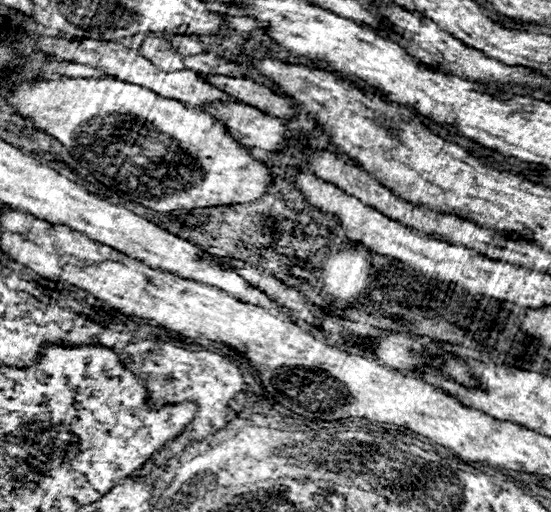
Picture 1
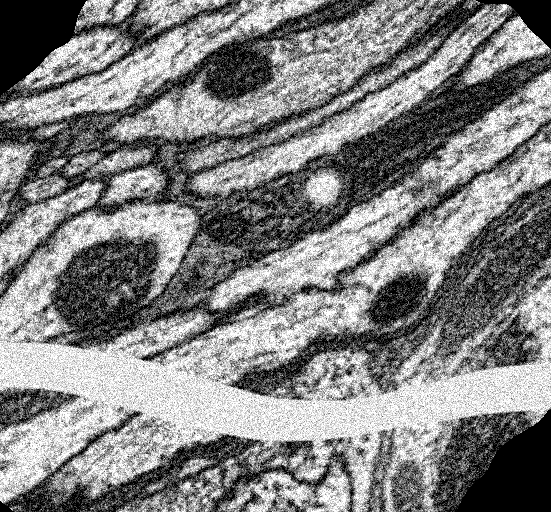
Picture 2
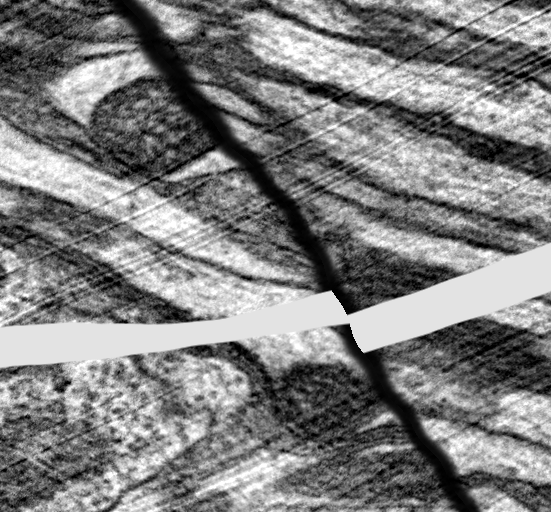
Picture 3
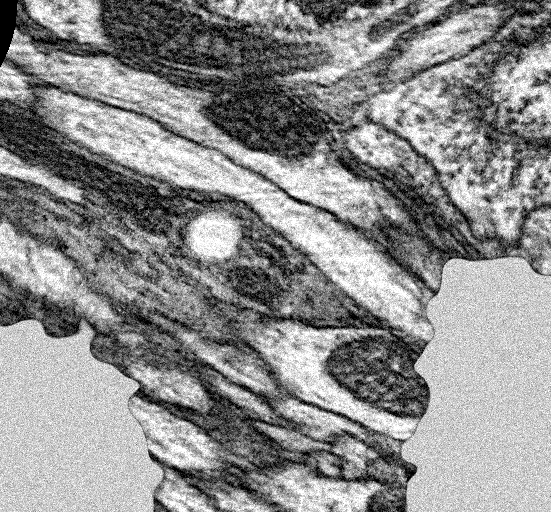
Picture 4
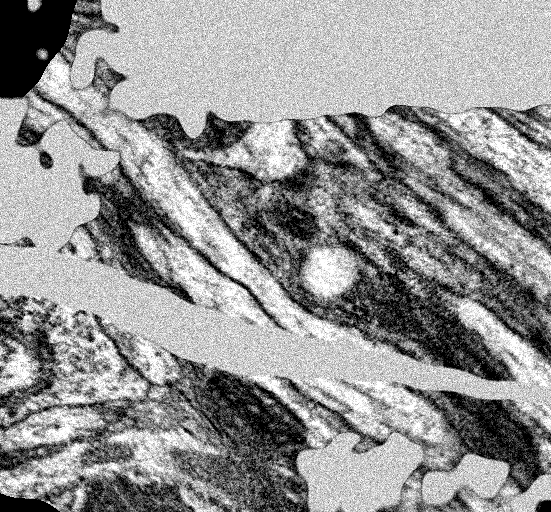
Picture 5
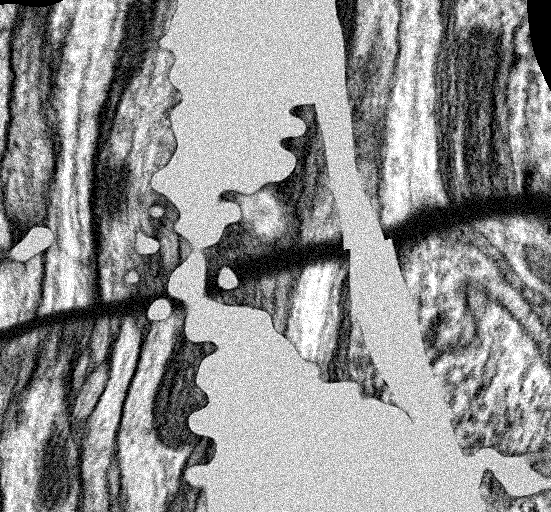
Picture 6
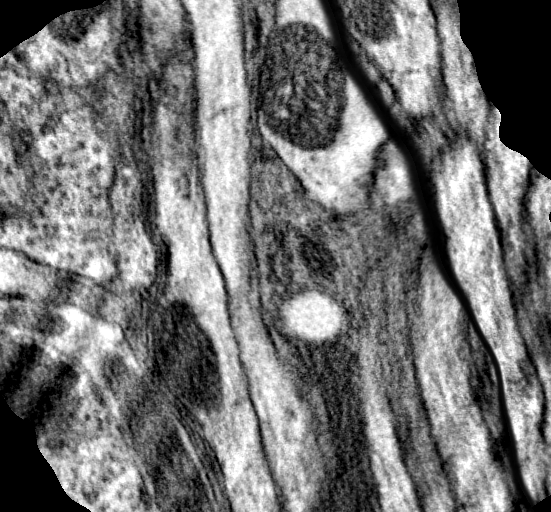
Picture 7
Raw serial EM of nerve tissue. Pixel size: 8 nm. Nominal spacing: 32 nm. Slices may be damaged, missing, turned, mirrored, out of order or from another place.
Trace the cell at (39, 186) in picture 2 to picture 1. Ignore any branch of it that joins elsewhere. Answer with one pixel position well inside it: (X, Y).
(165, 57)

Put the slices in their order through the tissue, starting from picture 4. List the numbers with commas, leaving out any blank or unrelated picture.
4, 5, 7, 3, 1, 6, 2

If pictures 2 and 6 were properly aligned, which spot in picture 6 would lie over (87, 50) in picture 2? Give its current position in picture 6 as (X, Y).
(14, 296)

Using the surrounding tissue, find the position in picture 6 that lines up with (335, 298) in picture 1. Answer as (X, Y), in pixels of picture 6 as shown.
(288, 230)

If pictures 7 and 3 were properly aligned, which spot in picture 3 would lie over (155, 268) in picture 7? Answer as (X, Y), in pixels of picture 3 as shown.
(239, 368)

